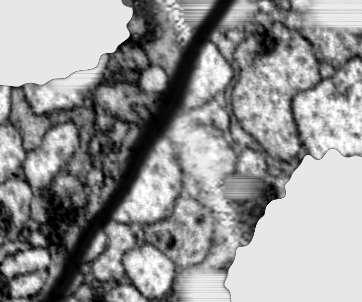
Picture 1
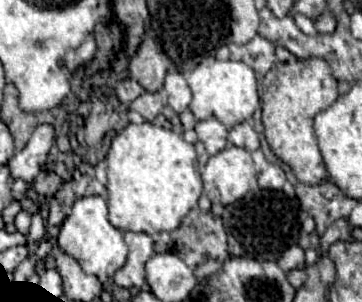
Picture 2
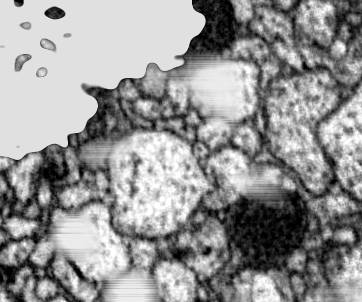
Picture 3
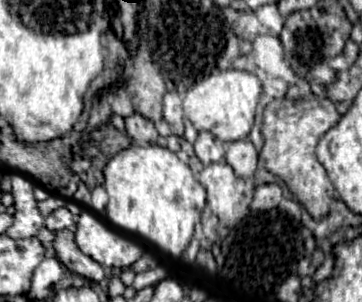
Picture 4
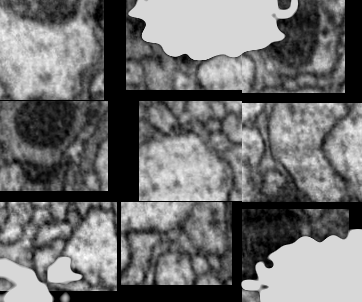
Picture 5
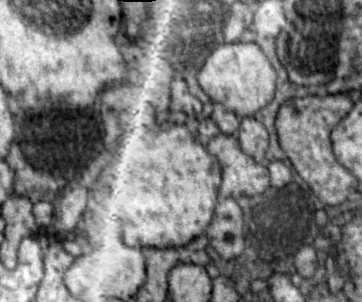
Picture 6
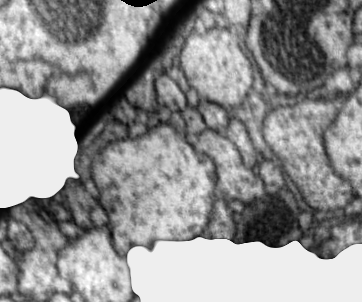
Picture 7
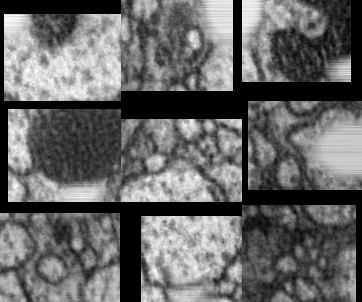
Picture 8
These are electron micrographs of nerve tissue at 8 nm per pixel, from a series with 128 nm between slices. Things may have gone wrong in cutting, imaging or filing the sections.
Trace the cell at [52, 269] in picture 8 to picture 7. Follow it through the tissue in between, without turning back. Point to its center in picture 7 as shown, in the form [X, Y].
[20, 236]

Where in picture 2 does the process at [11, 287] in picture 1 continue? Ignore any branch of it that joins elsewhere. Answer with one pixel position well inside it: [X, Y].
[7, 261]

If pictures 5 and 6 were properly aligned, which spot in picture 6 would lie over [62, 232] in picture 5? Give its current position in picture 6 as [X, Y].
[63, 252]

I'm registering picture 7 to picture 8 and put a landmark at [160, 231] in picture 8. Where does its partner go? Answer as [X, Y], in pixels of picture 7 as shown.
[128, 205]

